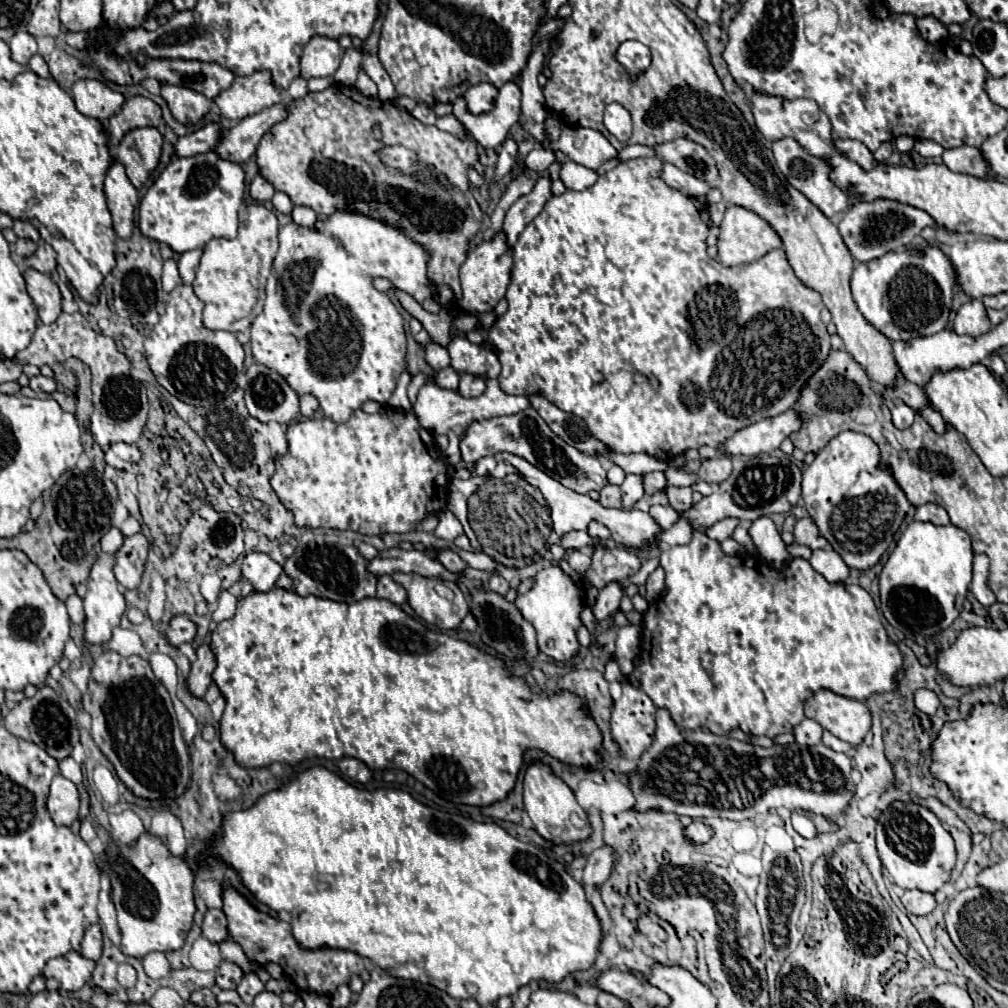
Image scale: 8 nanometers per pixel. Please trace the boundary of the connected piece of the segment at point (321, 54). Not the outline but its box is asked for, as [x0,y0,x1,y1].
[301,36,341,78]

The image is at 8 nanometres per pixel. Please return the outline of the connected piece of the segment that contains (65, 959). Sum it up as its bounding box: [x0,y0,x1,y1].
[43,952,95,992]

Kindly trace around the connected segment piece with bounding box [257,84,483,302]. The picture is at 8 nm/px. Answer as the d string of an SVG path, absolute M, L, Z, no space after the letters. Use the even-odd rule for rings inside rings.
M339 84L327 88L325 92L311 92L301 100L293 100L287 120L275 124L275 128L263 136L257 148L257 166L261 174L275 186L275 190L285 192L295 206L309 206L317 212L317 216L331 216L331 212L359 212L361 216L375 216L375 220L403 228L411 240L427 248L427 278L437 286L449 286L453 290L455 302L459 302L461 296L459 268L465 262L469 244L479 234L483 222L483 212L471 194L471 182L467 178L467 170L473 168L477 160L477 144L471 134L459 138L451 132L439 130L437 126L427 126L409 112L399 110L395 104L367 98L359 90ZM375 122L381 124L381 140L375 140L369 134L369 126ZM393 144L401 144L413 150L415 158L425 168L413 174L401 174L395 172L395 168L387 168L379 160L379 150ZM439 176L445 176L449 186L443 186Z

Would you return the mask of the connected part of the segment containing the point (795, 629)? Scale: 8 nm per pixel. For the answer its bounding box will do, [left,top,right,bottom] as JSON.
[633,532,903,736]

